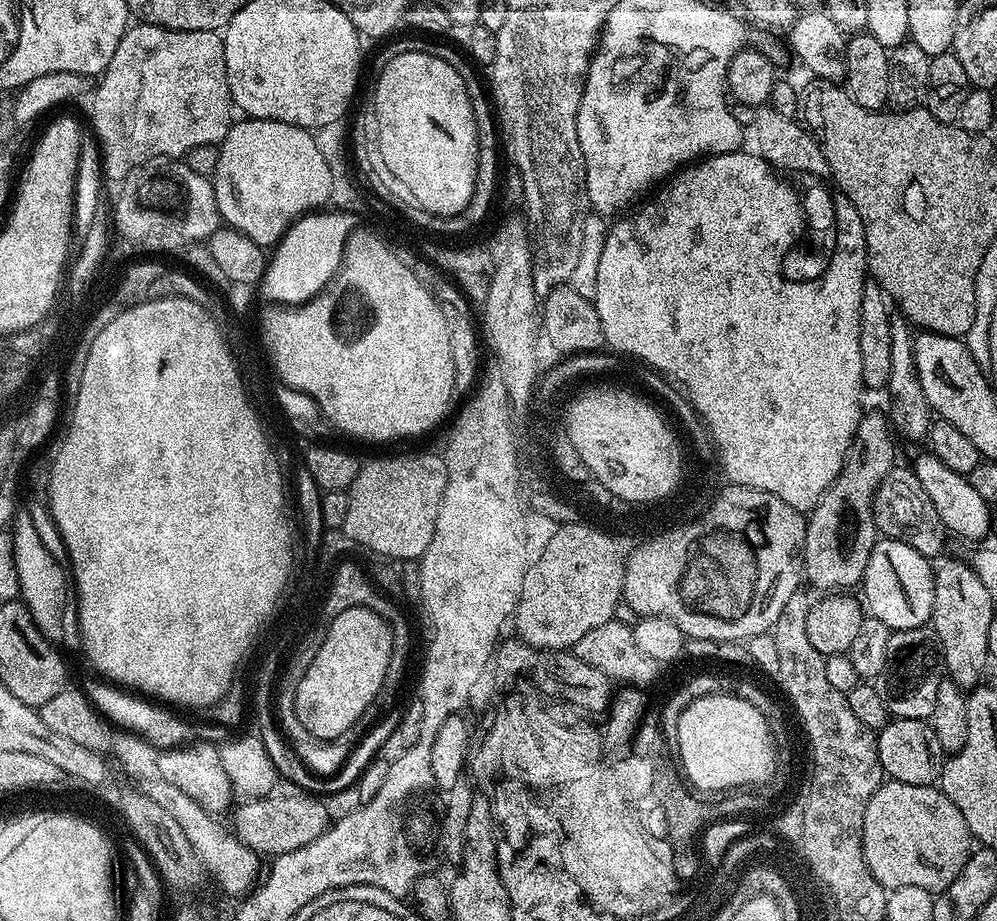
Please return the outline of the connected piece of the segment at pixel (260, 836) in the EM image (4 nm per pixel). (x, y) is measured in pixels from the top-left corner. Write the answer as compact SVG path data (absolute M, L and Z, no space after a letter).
M271 794L263 799L245 799L240 802L232 816L231 831L236 839L261 857L275 858L290 850L298 850L298 846L306 846L321 836L330 823L328 808L323 804L325 801L312 794L296 795Z

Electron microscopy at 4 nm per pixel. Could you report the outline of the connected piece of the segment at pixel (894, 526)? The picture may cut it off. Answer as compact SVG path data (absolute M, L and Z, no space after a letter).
M894 466L875 494L873 512L877 531L889 540L905 542L911 549L918 550L929 560L935 559L943 546L946 529L930 496L923 489L915 471L911 468Z

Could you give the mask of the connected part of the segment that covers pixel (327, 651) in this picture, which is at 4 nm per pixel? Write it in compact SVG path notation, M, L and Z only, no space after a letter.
M365 607L343 610L333 619L321 648L297 684L297 718L312 736L338 739L368 707L377 703L394 637L388 625L387 619Z

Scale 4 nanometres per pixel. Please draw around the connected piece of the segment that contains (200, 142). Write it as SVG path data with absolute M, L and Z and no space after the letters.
M136 22L125 30L116 55L97 81L90 108L92 132L107 171L119 168L120 154L180 158L198 146L216 146L224 141L234 123L234 105L226 78L224 37L220 32L174 30Z

